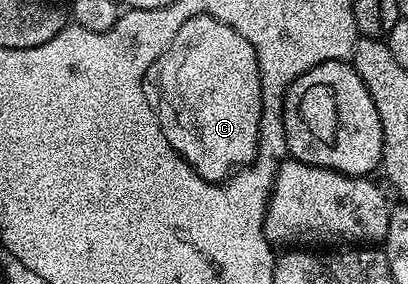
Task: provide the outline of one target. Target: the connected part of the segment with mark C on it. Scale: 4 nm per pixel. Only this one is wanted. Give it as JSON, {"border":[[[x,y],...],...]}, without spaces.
{"border":[[[193,16],[183,24],[185,28],[174,40],[173,48],[161,56],[157,68],[153,68],[153,84],[165,88],[165,116],[161,116],[161,124],[165,124],[169,140],[173,140],[205,175],[221,179],[221,172],[229,164],[237,160],[245,164],[245,158],[257,152],[255,126],[261,126],[261,71],[257,51],[243,34],[214,16]]]}

